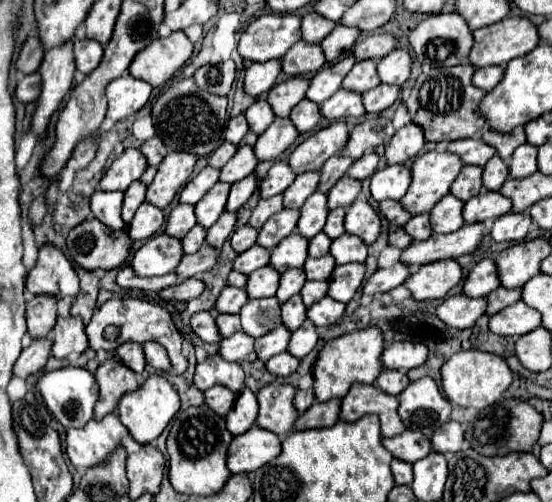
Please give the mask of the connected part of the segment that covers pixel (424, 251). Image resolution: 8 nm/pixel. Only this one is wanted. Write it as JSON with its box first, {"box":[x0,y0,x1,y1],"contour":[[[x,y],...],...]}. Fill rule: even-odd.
{"box":[400,223,484,267],"contour":[[[482,223],[464,225],[460,227],[460,231],[448,235],[432,233],[426,241],[414,241],[412,245],[408,245],[402,251],[400,261],[408,267],[420,267],[440,259],[456,259],[460,255],[472,253],[480,245],[482,233],[484,233]]]}

